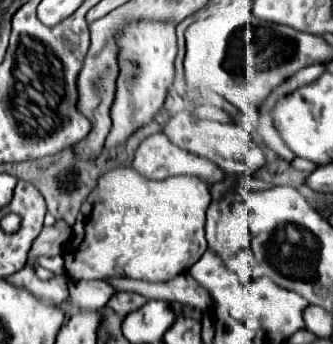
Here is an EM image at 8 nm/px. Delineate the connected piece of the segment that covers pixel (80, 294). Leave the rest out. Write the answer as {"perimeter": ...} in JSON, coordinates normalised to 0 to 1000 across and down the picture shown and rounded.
{"perimeter":[[[198,811],[210,875],[240,898],[300,898],[324,881],[324,869],[348,852],[318,817],[246,817],[222,823],[222,811]]]}

